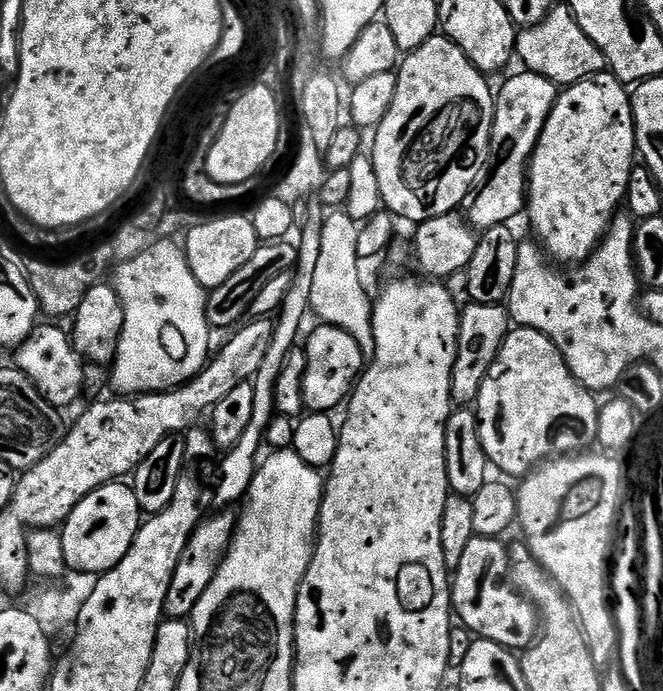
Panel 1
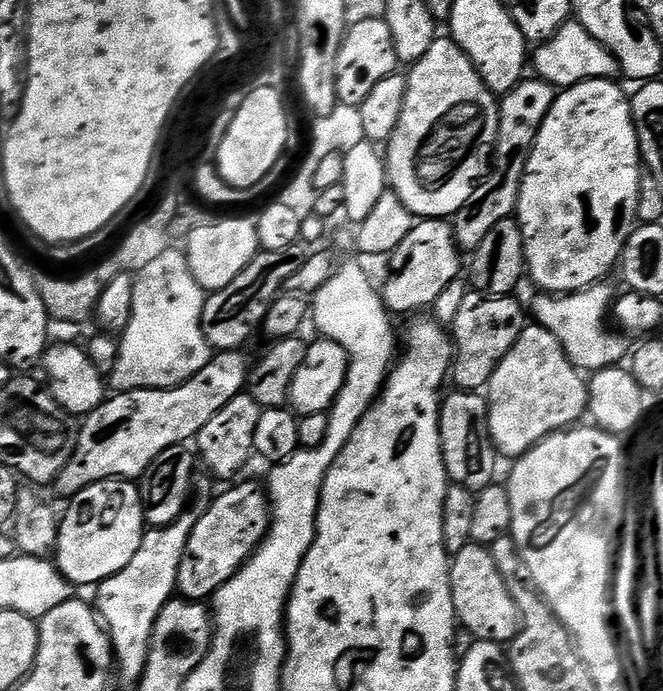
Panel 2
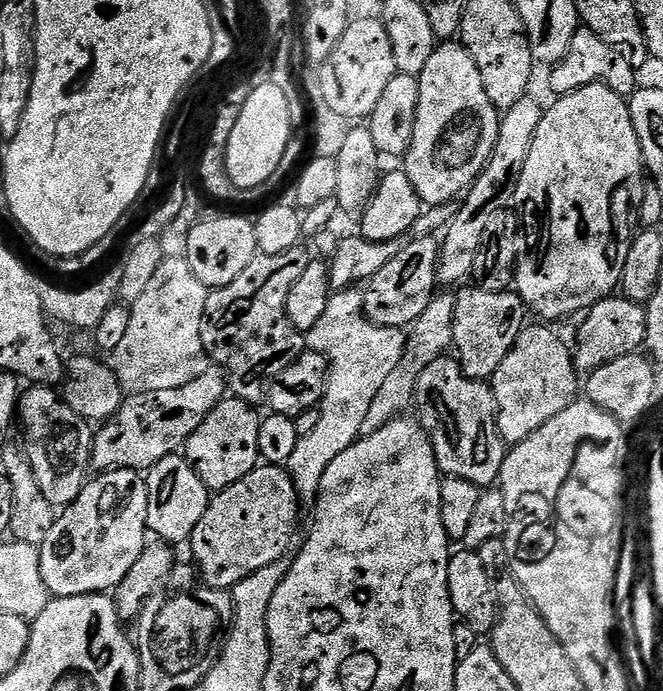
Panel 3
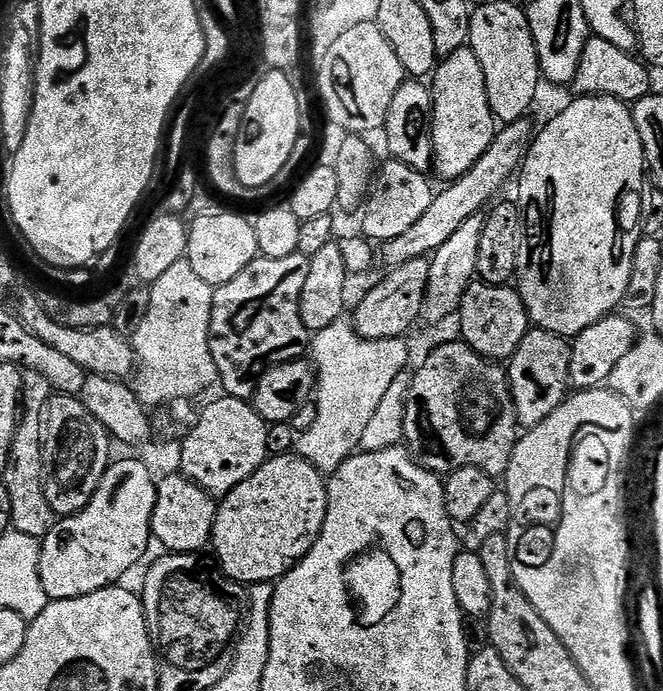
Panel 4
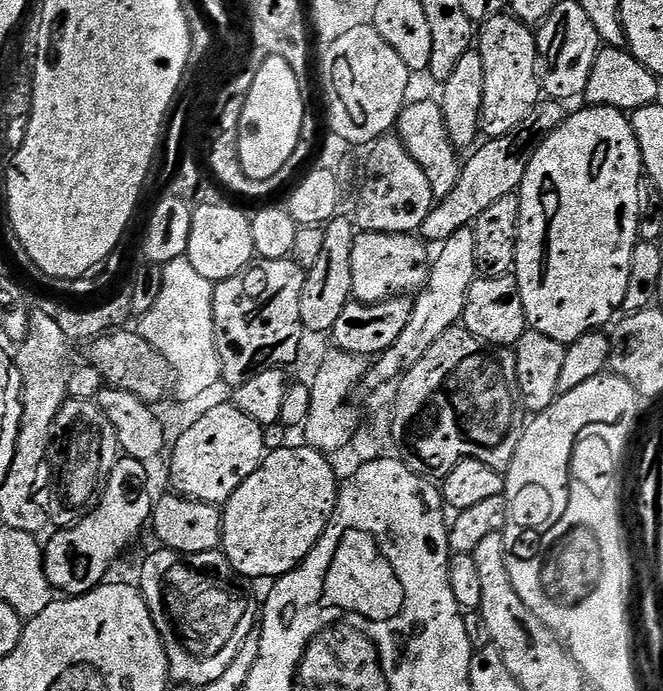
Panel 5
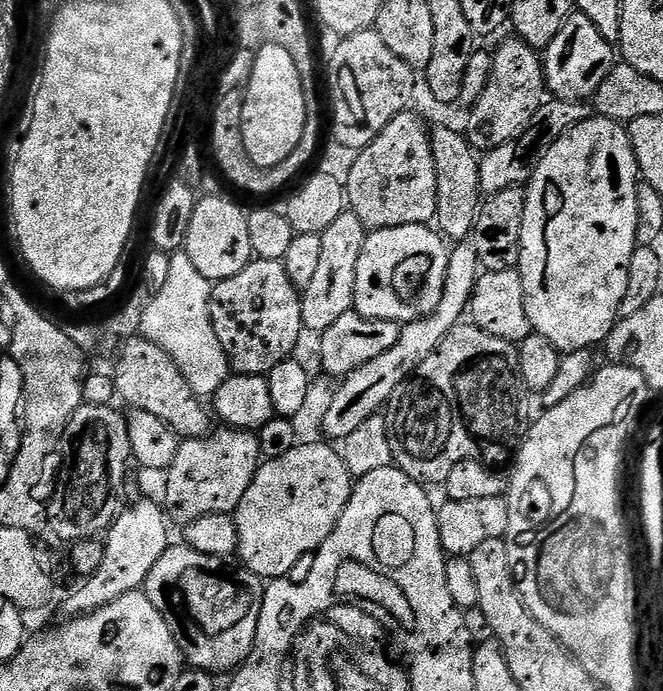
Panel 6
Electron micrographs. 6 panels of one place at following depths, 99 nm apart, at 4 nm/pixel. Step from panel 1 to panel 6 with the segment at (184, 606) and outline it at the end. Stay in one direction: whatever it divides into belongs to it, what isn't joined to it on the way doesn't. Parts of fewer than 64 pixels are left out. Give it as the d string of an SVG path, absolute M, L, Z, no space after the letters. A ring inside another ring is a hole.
M328 442L314 445L297 445L294 450L282 454L282 458L264 460L250 482L250 490L242 494L242 502L238 502L234 519L238 534L239 563L265 582L271 582L292 574L296 563L305 556L311 557L330 538L334 526L338 526L338 518L342 518L342 510L346 510L346 502L350 502L350 494L354 477L348 469L343 455L332 448Z

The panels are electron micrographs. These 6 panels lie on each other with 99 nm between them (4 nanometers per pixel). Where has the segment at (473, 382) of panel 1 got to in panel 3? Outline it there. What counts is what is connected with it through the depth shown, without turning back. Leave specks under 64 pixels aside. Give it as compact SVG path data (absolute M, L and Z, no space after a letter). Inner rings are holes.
M479 286L468 287L461 287L455 293L454 352L466 375L488 382L498 370L498 366L502 366L502 358L506 358L506 354L510 354L510 350L516 345L520 331L526 327L526 305L520 293L515 290L495 292Z

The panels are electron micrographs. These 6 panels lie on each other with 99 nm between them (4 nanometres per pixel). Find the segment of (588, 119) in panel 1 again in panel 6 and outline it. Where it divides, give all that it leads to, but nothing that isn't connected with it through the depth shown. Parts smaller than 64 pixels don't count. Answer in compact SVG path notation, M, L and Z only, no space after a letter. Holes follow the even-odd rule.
M596 116L591 120L575 124L538 162L532 179L526 185L526 214L522 218L522 246L518 271L522 278L522 290L526 294L526 314L530 317L530 326L535 335L546 338L561 354L583 352L595 349L595 344L603 345L607 341L610 330L616 325L622 306L622 298L626 295L626 278L630 270L630 258L638 247L636 227L638 226L638 194L636 186L641 179L640 167L636 164L636 155L628 137L628 129L617 120L608 120L604 116Z

